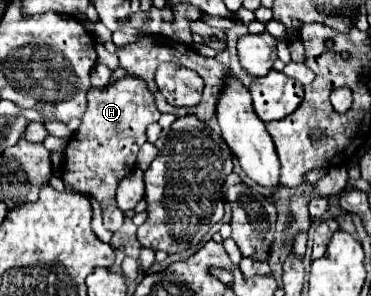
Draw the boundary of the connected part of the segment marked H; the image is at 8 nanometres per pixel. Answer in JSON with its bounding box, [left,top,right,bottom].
[61,76,161,232]

